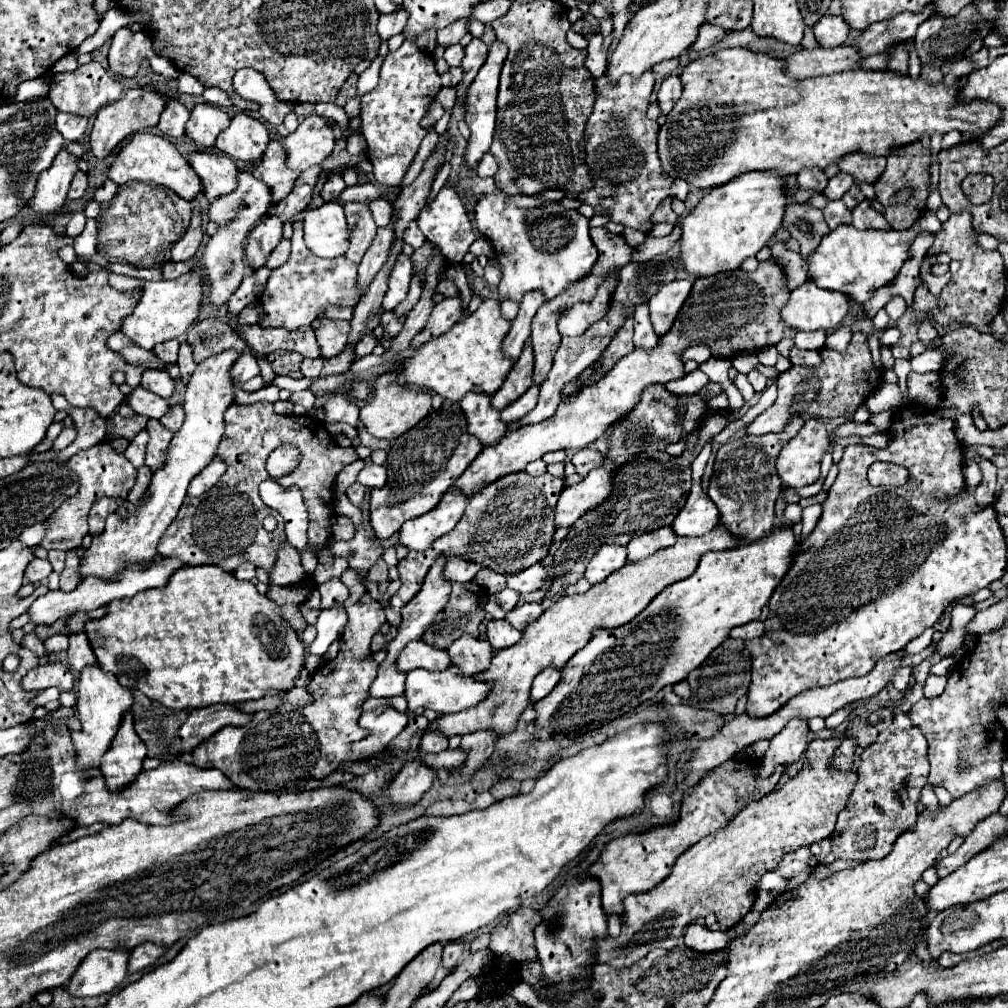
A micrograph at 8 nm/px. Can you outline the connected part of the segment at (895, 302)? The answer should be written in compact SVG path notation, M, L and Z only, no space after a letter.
M893 297L893 299L891 299L891 303L887 303L885 311L889 313L891 321L897 321L897 319L907 311L907 303L905 303L901 297Z

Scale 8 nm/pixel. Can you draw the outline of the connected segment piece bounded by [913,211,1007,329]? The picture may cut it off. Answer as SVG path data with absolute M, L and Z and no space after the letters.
M969 211L955 213L941 225L941 231L935 235L935 243L929 249L929 257L935 257L939 253L947 253L951 259L957 259L961 263L961 269L951 277L949 285L941 293L941 299L947 303L945 309L937 307L937 299L929 293L929 289L925 285L921 285L915 291L913 311L915 311L917 319L923 319L925 315L929 315L939 325L947 325L953 321L963 321L967 325L981 327L981 329L985 325L991 325L995 315L1005 305L1007 271L1005 271L1003 257L999 251L985 251L977 245L977 233L971 227L971 213Z

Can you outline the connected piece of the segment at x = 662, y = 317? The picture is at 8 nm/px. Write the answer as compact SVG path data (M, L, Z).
M673 281L663 285L659 293L649 301L651 323L657 335L665 335L671 329L691 287L693 287L693 281Z

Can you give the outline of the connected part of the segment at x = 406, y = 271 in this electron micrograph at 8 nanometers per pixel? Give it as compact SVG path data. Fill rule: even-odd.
M401 253L393 271L391 271L391 277L389 277L389 289L387 289L385 299L383 299L383 309L385 311L393 311L405 299L405 295L409 291L411 275L413 275L411 259Z

